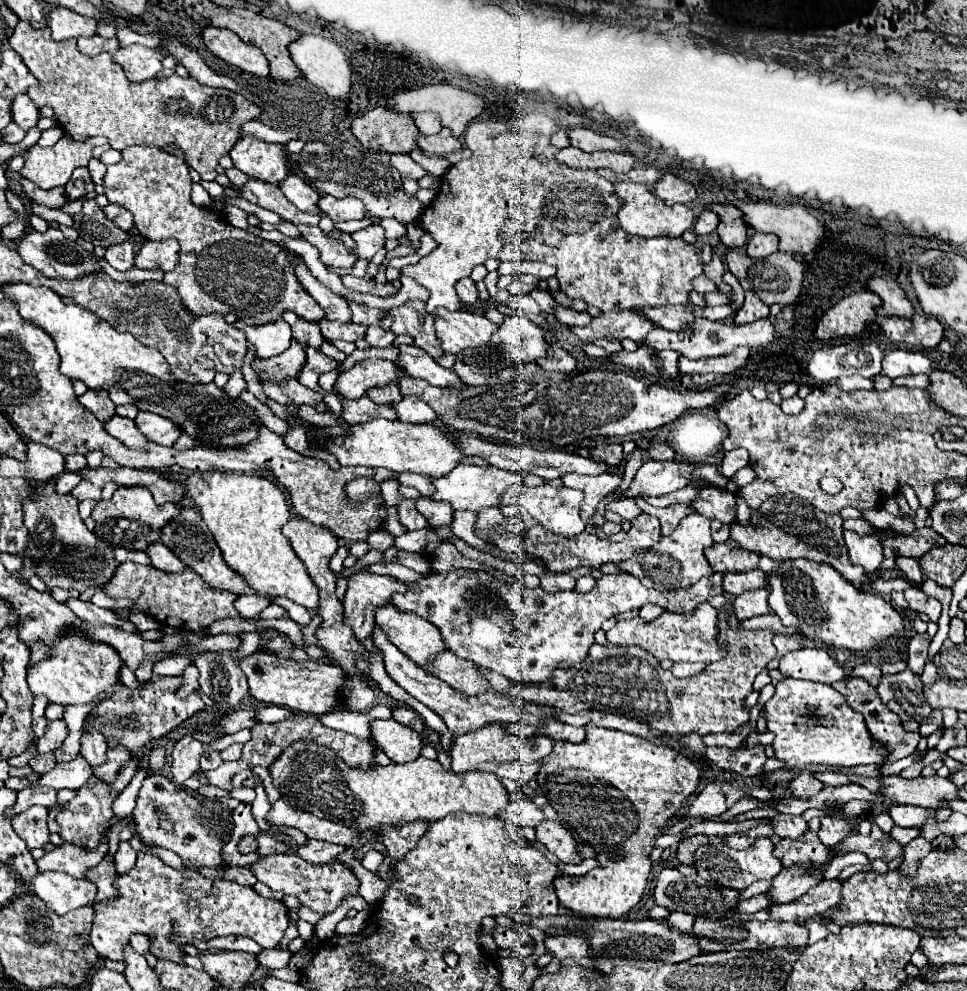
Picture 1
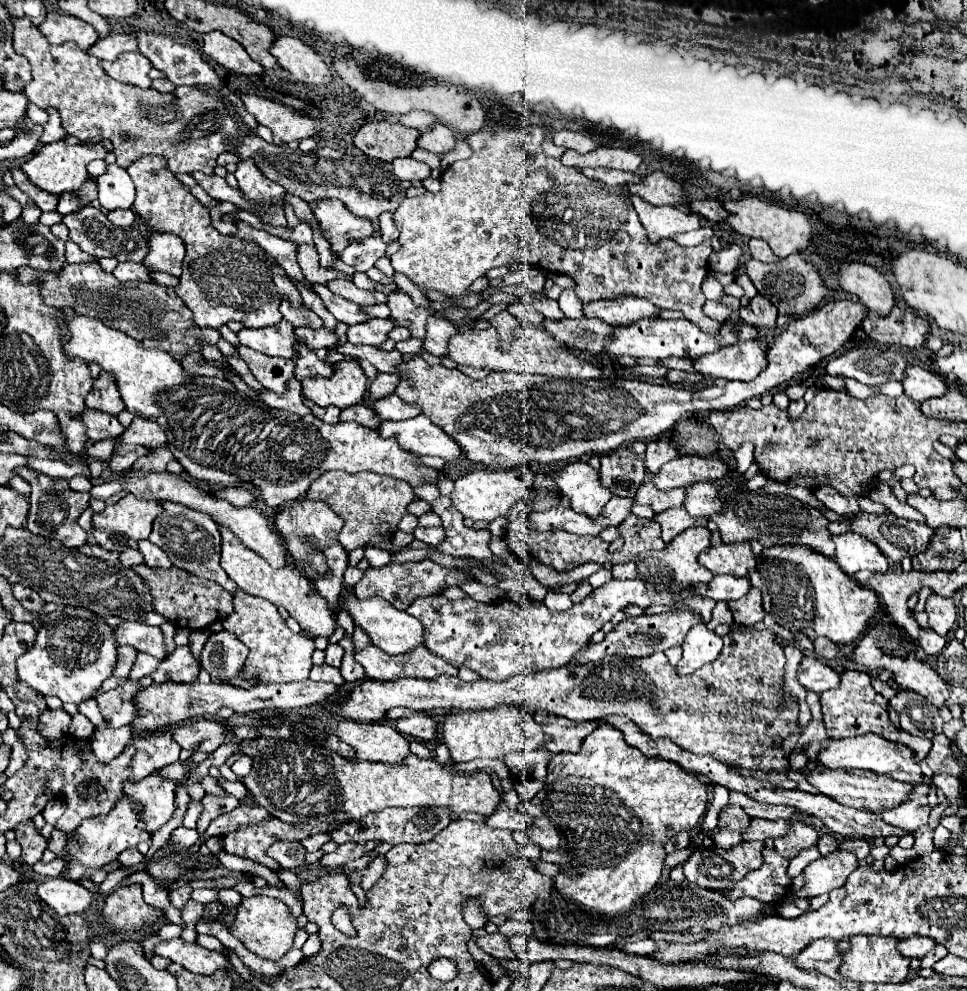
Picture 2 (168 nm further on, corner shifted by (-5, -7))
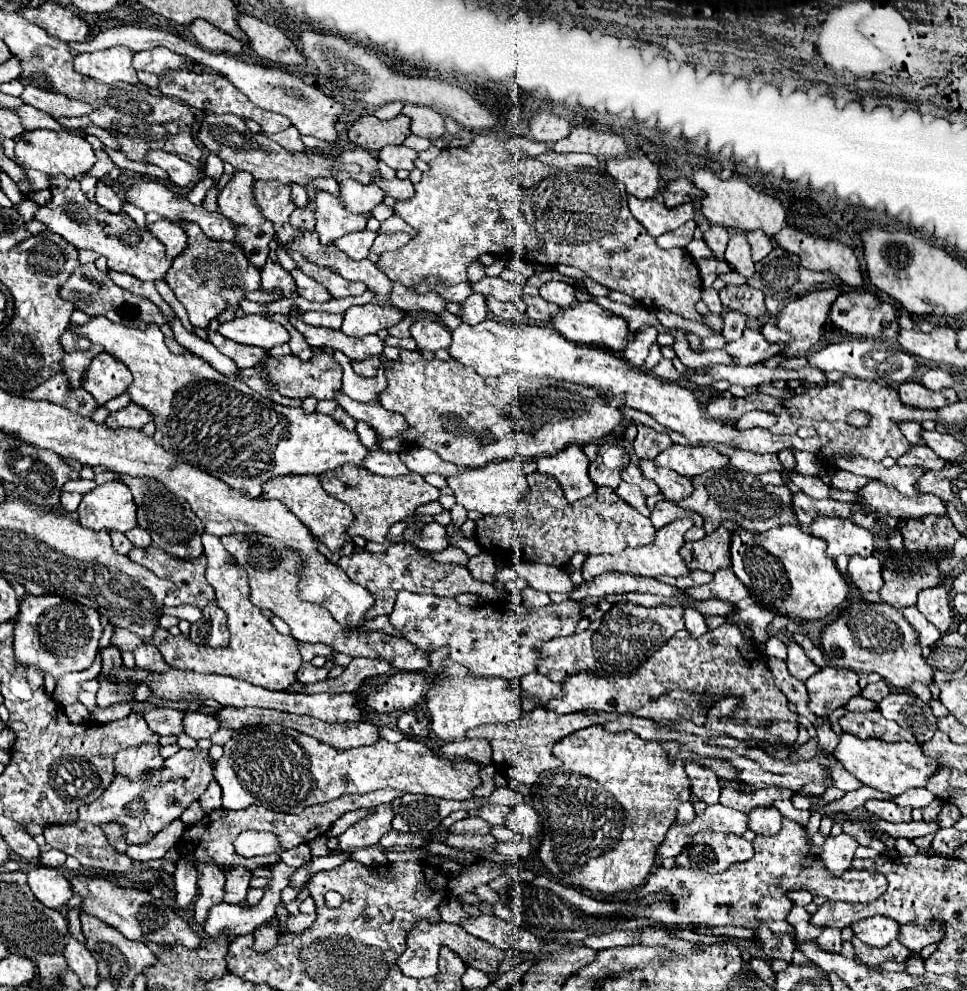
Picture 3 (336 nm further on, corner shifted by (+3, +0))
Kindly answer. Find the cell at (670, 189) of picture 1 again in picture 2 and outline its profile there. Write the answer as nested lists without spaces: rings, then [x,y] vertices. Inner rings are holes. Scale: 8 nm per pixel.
[[[652,172],[640,184],[630,184],[630,192],[656,206],[680,204],[684,196],[682,186],[676,180],[668,178],[664,172]]]

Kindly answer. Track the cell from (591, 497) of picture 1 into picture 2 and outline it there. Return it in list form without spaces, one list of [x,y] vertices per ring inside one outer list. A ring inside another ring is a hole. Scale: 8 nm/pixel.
[[[572,462],[554,474],[554,482],[568,500],[572,500],[572,510],[596,520],[608,500],[614,496],[610,488],[600,484],[598,472],[588,462]]]

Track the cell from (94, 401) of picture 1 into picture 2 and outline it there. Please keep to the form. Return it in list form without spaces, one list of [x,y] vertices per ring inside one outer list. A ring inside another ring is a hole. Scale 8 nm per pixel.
[[[100,372],[90,394],[86,396],[86,406],[112,416],[118,416],[124,410],[124,402],[120,402],[120,394],[116,392],[116,384],[112,384],[112,376]]]

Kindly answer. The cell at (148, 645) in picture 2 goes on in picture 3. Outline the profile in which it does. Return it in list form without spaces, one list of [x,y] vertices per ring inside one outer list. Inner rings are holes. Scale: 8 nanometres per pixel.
[[[206,531],[202,535],[202,545],[208,557],[206,579],[216,589],[216,601],[228,615],[228,631],[232,635],[230,643],[218,649],[208,647],[208,645],[196,645],[184,635],[176,635],[176,637],[170,635],[170,631],[162,627],[156,629],[152,643],[160,649],[164,661],[174,669],[190,669],[198,673],[226,675],[226,677],[242,679],[246,683],[252,683],[252,685],[258,685],[270,691],[284,691],[288,685],[296,681],[296,671],[300,669],[298,641],[294,637],[280,635],[272,627],[272,623],[262,615],[262,611],[256,605],[252,605],[246,571],[224,549],[220,539]]]

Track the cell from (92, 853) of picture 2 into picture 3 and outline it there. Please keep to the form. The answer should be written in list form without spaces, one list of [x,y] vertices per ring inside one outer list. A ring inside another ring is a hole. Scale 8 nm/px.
[[[198,747],[180,749],[176,755],[166,759],[160,771],[150,771],[140,781],[132,781],[116,773],[110,787],[94,803],[78,809],[80,821],[90,821],[94,825],[120,821],[126,827],[126,841],[130,845],[142,845],[170,821],[178,819],[182,811],[190,807],[190,803],[198,801],[198,797],[208,789],[210,781],[214,781],[214,761],[210,759],[208,751]]]

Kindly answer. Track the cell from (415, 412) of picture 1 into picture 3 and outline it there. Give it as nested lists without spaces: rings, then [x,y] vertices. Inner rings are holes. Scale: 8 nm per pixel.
[[[334,351],[334,359],[342,367],[342,389],[340,389],[342,393],[346,393],[348,397],[352,397],[356,401],[372,401],[372,399],[380,397],[378,393],[382,393],[384,385],[386,385],[386,375],[384,375],[386,369],[378,369],[376,377],[366,379],[366,377],[360,377],[354,373],[350,359],[344,353]]]

